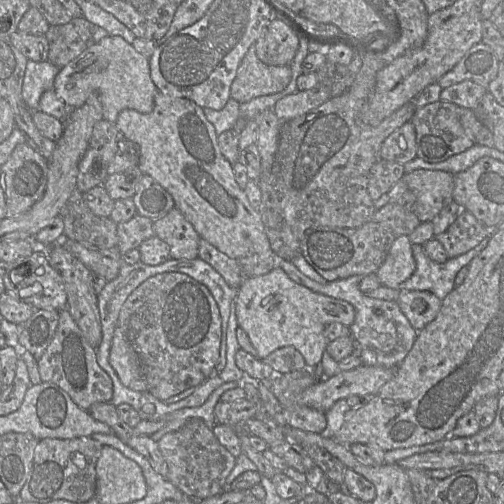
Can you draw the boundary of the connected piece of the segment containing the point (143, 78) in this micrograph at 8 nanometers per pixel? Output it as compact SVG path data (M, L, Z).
M112 35L104 37L101 40L99 40L98 42L93 43L86 50L84 50L76 59L71 61L65 67L61 68L59 70L57 76L55 77L52 90L54 90L57 97L59 99L61 99L67 105L67 107L69 109L82 106L92 93L97 93L98 97L100 99L101 105L102 105L103 120L106 120L111 123L115 123L119 113L125 109L135 110L135 111L143 113L143 114L148 114L148 113L152 112L152 110L154 108L154 98L155 98L156 94L159 92L157 87L153 83L151 76L150 76L150 66L149 66L148 58L146 58L145 56L143 56L142 54L137 52L134 49L134 47L130 43L125 41L122 37L112 36Z

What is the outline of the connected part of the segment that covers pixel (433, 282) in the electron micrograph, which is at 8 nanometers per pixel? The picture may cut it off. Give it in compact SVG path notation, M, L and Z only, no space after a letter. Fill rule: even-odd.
M489 237L481 241L468 252L449 258L444 263L431 260L420 244L412 244L412 252L416 261L414 273L400 285L401 290L429 291L443 300L454 288L458 271L477 256L488 243Z

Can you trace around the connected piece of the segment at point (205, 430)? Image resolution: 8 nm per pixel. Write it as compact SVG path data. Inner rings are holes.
M198 418L189 419L178 430L166 433L158 441L167 464L167 480L194 500L204 500L225 489L226 478L235 466L236 458L220 444L213 428Z

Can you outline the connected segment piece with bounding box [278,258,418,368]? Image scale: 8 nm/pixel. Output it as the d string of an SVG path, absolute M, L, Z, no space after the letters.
M278 258L278 267L297 284L313 292L348 302L354 307L355 319L349 328L352 338L361 347L360 358L363 365L396 368L413 346L418 331L411 326L407 317L402 313L398 302L368 297L359 287L363 276L354 275L321 284L305 276L291 261Z

